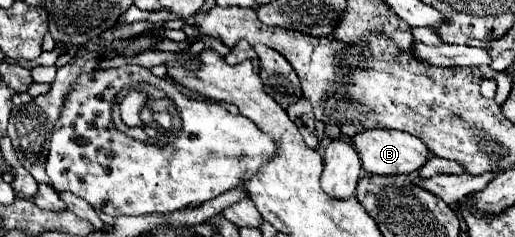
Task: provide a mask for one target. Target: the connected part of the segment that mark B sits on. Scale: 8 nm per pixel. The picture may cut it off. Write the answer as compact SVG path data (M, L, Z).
M374 129L374 131L354 135L352 143L362 159L362 167L370 175L410 175L422 169L430 157L430 151L428 147L424 147L424 141L412 137L410 133L402 133L402 131Z

